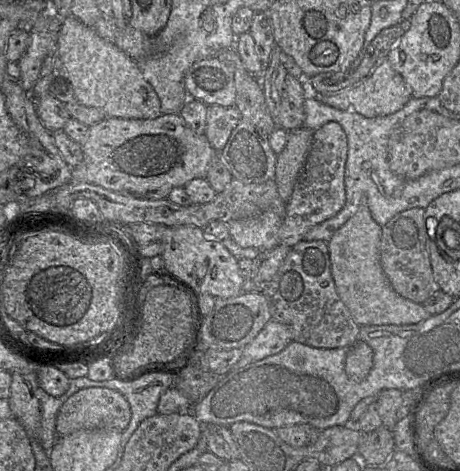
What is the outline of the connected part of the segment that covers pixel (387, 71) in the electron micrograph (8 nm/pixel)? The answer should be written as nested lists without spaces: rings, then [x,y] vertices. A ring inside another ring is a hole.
[[[382,59],[373,72],[360,83],[337,92],[316,94],[316,96],[326,105],[340,110],[354,111],[367,118],[393,114],[402,109],[412,97],[410,87],[387,59]]]

